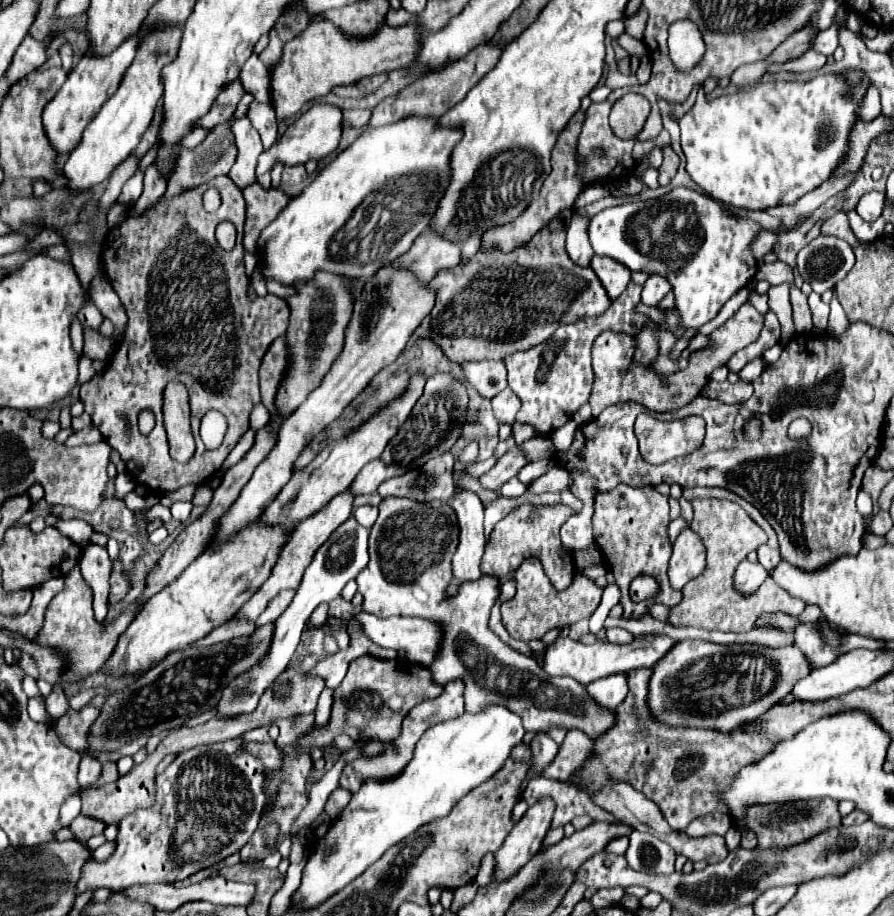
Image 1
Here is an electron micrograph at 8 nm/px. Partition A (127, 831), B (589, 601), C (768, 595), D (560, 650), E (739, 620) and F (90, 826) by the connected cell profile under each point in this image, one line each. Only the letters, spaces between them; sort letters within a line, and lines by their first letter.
A
B
C E
D
F

